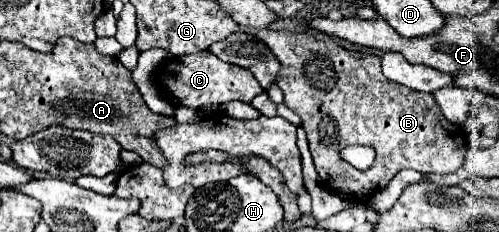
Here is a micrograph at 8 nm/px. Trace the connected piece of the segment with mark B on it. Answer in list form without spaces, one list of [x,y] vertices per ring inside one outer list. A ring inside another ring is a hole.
[[[244,28],[244,32],[254,34],[262,42],[270,46],[270,50],[278,56],[282,70],[278,76],[278,86],[284,92],[284,104],[302,118],[302,126],[308,134],[310,152],[314,158],[316,172],[330,192],[354,196],[360,200],[370,200],[382,188],[390,184],[396,172],[404,168],[412,168],[418,172],[438,172],[448,174],[456,172],[464,166],[464,158],[468,152],[468,138],[456,132],[450,122],[442,116],[438,102],[432,94],[414,92],[402,84],[394,84],[382,76],[380,58],[376,54],[364,54],[356,50],[346,50],[342,46],[330,44],[324,38],[316,38],[308,32],[288,32],[288,30],[270,30],[270,28]],[[350,144],[372,146],[376,150],[376,160],[368,170],[358,170],[346,160],[342,160],[342,148]]]

